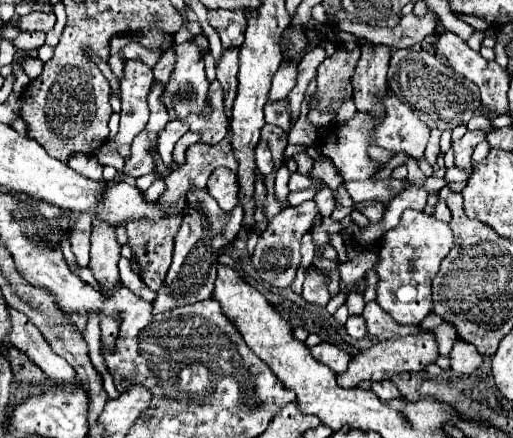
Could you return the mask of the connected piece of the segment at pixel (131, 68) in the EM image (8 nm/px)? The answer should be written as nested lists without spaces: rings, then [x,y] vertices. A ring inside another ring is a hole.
[[[140,60],[126,61],[124,77],[120,83],[122,89],[122,113],[120,113],[120,131],[114,139],[108,141],[110,147],[130,145],[134,137],[146,127],[148,123],[148,103],[146,95],[154,81],[152,69]]]

